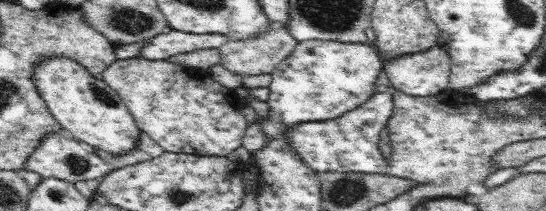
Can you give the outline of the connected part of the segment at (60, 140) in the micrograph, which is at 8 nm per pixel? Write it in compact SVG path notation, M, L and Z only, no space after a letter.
M49 132L42 137L41 143L27 156L27 165L23 171L37 173L42 178L59 178L61 181L77 183L77 181L99 180L109 174L110 167L97 155L96 150L85 142L75 140L73 137L59 132Z

